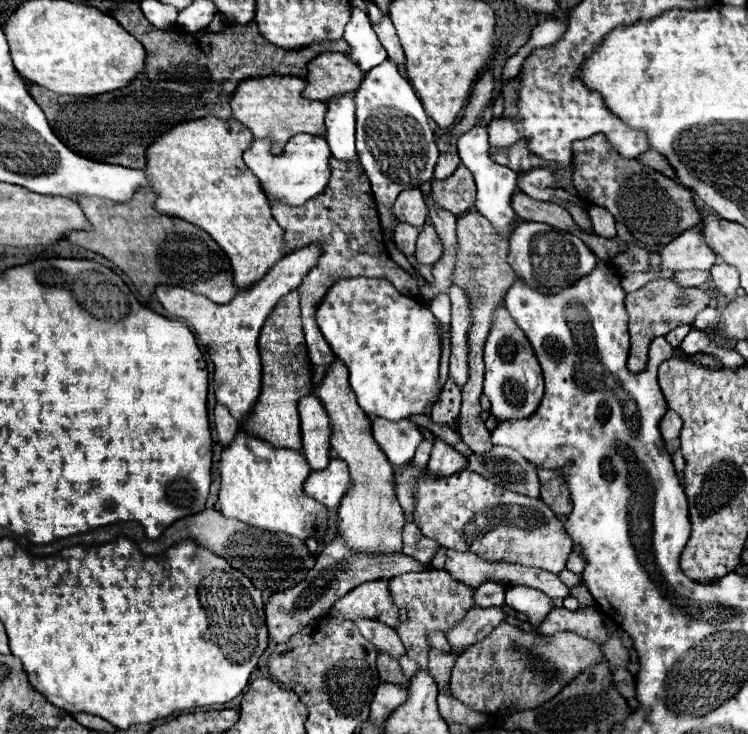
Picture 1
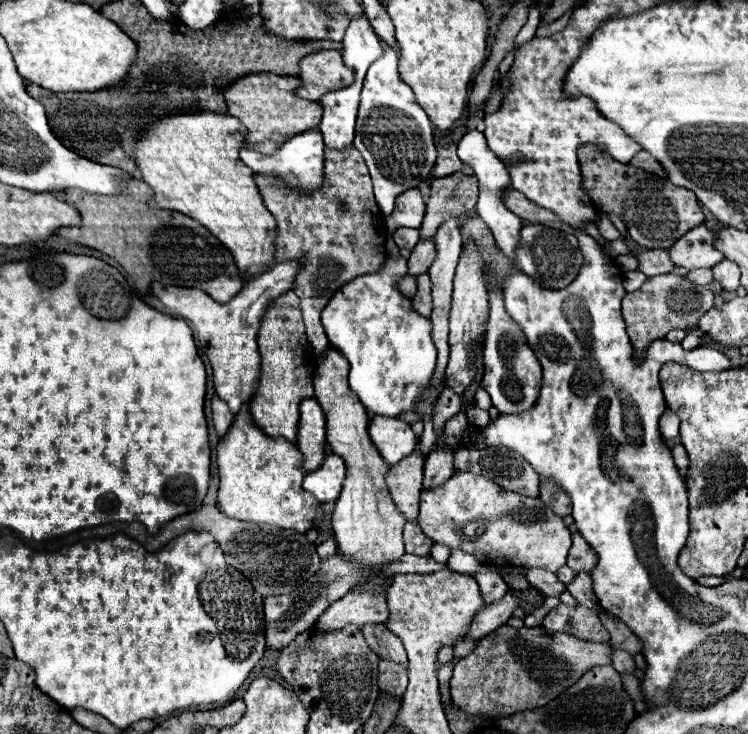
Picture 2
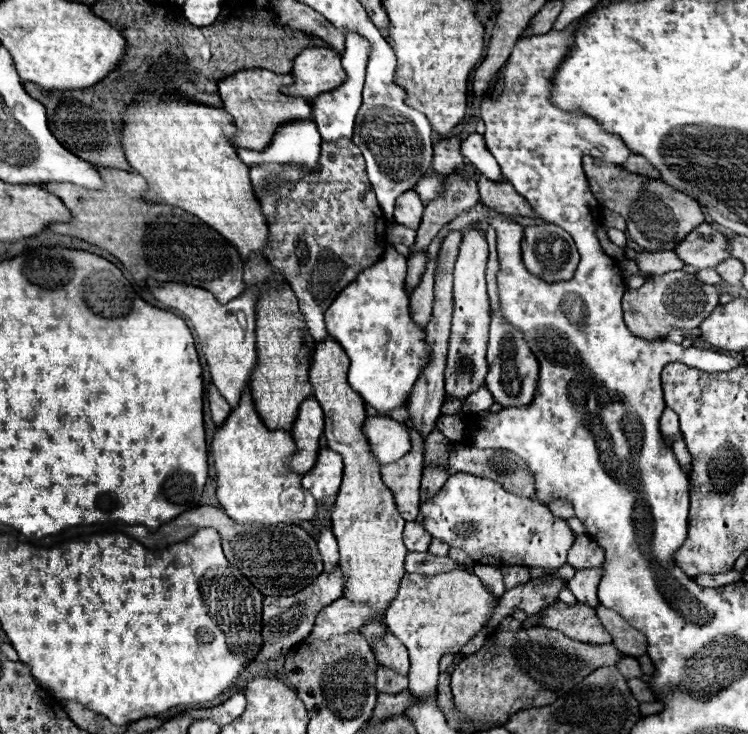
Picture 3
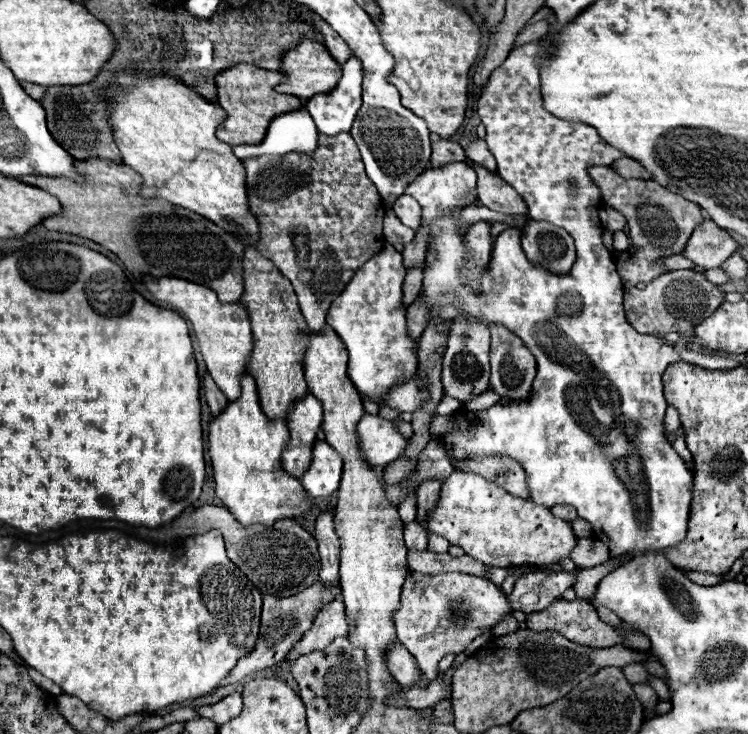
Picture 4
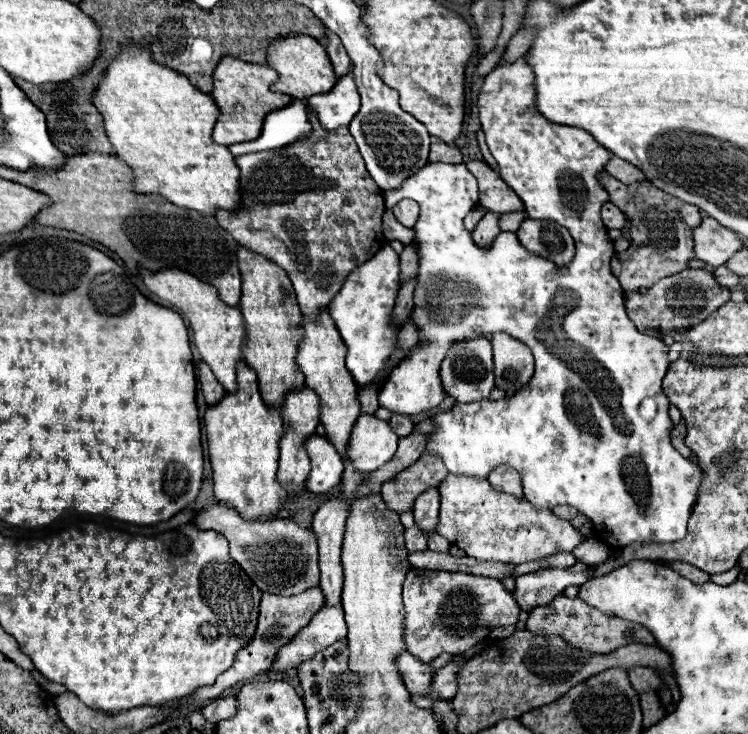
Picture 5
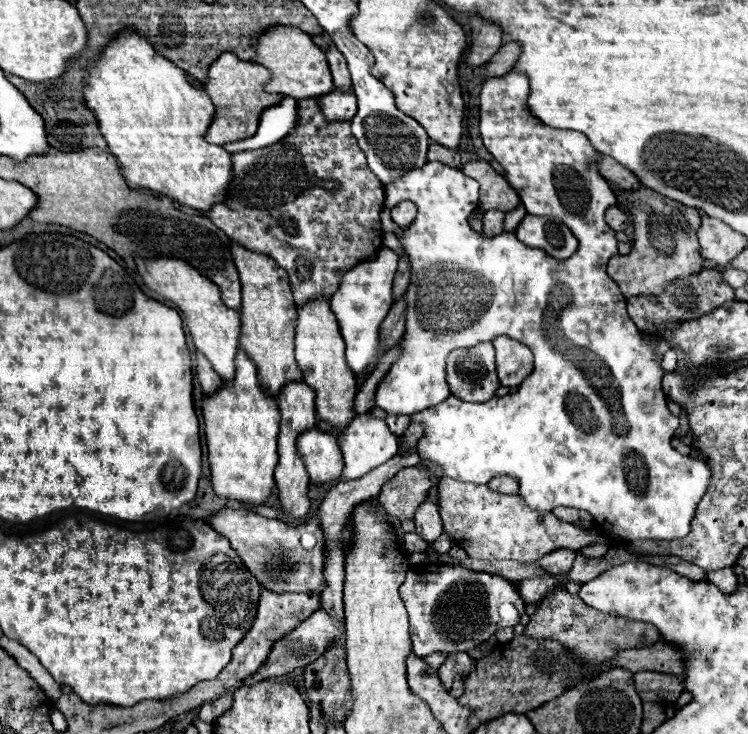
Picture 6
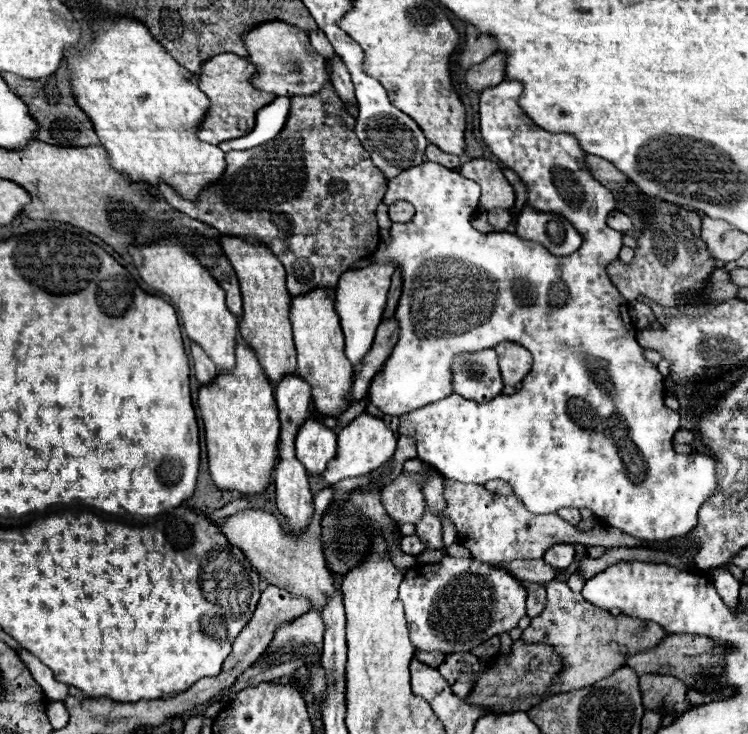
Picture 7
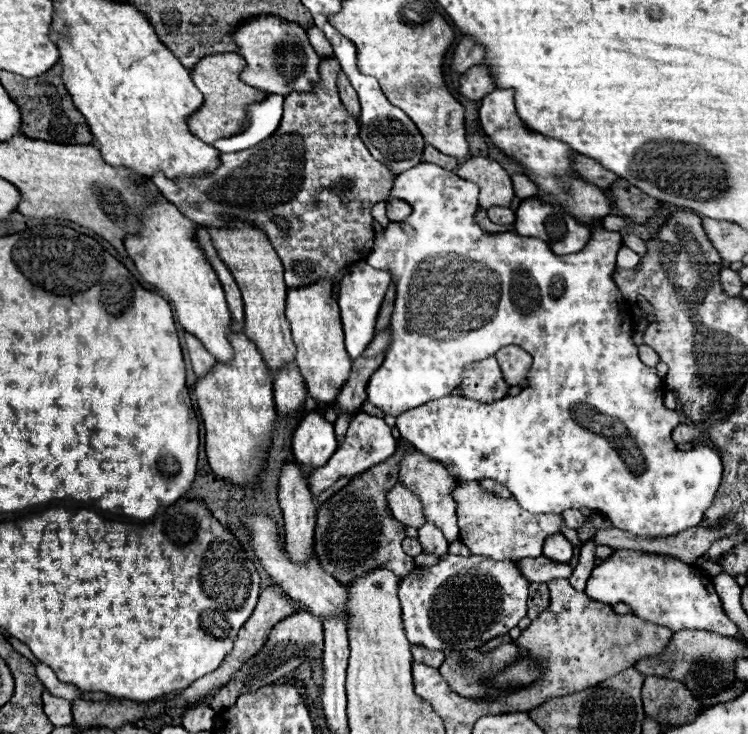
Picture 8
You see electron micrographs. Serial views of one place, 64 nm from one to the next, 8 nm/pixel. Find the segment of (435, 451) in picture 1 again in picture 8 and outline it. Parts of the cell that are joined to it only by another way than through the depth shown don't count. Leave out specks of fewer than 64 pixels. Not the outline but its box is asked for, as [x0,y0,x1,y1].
[418,522,448,556]

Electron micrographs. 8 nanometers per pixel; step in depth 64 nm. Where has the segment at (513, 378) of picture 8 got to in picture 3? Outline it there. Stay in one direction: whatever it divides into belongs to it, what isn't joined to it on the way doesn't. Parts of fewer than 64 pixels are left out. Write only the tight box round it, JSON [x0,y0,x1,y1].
[484,227,540,408]

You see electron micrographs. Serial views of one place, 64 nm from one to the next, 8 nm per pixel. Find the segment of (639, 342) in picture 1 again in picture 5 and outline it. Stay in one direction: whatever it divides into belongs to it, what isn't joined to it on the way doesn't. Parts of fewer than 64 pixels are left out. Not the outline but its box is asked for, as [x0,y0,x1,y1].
[626,270,730,338]

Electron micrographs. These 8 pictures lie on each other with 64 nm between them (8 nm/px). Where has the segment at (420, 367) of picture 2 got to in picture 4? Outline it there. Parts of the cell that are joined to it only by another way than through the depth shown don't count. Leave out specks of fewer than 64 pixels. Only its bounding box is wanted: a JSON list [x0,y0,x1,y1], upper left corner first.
[326,243,424,412]

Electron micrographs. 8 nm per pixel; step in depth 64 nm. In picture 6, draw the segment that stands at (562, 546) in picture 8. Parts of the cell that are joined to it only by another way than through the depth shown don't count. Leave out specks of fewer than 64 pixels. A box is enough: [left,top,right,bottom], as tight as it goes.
[538,549,575,574]

